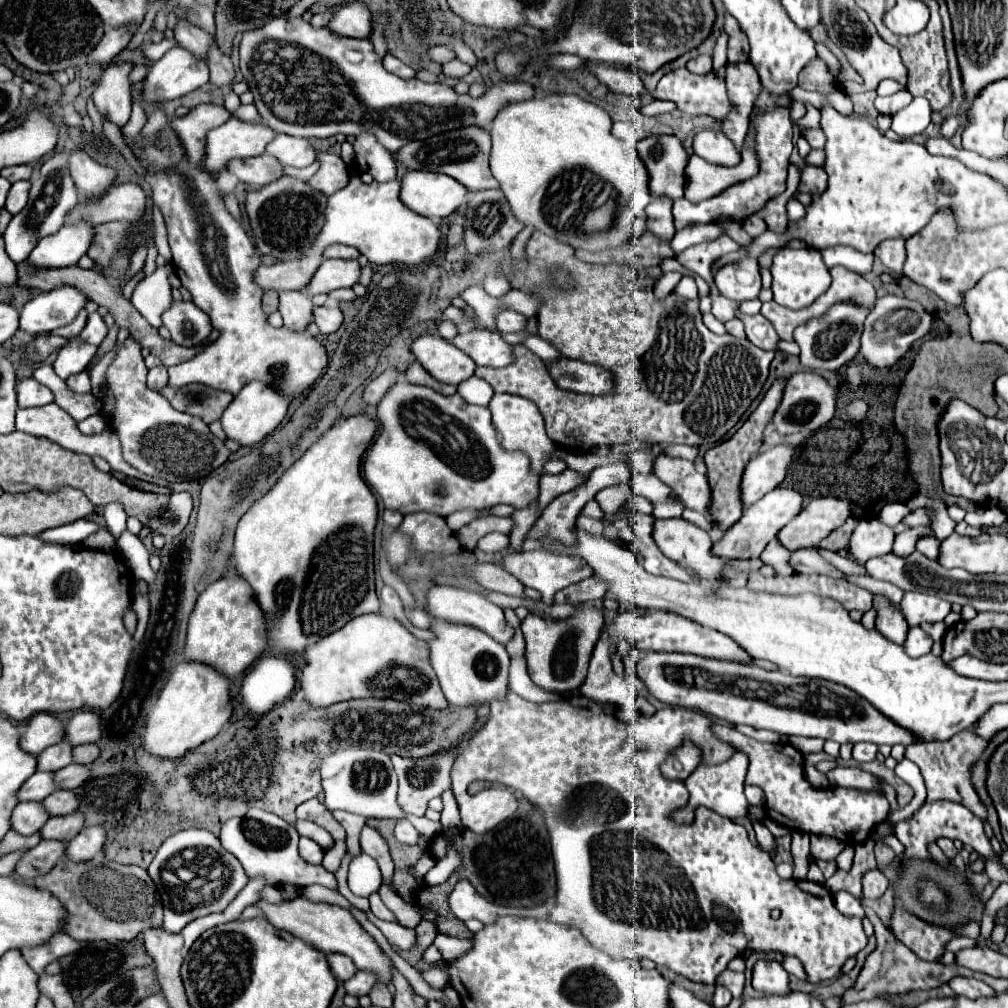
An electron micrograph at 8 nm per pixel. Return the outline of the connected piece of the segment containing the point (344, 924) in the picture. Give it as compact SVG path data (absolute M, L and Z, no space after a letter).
M298 896L294 900L284 900L284 902L278 902L278 904L258 900L256 906L264 912L264 916L268 918L268 922L274 928L286 930L286 932L306 940L314 948L320 948L326 954L328 952L346 954L346 956L350 956L354 960L358 970L376 972L382 982L392 980L392 976L390 976L390 968L392 968L390 958L378 948L374 938L358 924L358 920L348 910L344 910L340 906L334 906L334 904L326 904L326 902L312 902L306 896Z

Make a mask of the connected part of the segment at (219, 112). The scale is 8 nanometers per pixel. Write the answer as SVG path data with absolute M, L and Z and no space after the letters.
M200 104L192 108L184 118L176 118L172 122L172 128L180 136L192 164L202 164L206 134L212 128L218 128L220 124L224 124L230 116L232 114L224 106Z

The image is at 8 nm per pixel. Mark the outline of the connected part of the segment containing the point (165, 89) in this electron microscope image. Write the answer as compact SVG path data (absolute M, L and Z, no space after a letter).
M176 44L164 58L150 66L144 82L144 100L168 102L186 96L208 82L208 62Z

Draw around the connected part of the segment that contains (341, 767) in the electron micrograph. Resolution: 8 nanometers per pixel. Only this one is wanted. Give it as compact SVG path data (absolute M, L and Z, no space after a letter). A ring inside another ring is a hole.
M342 748L332 752L322 762L322 786L328 810L346 810L366 819L404 818L406 814L396 804L398 778L390 756L370 748Z

